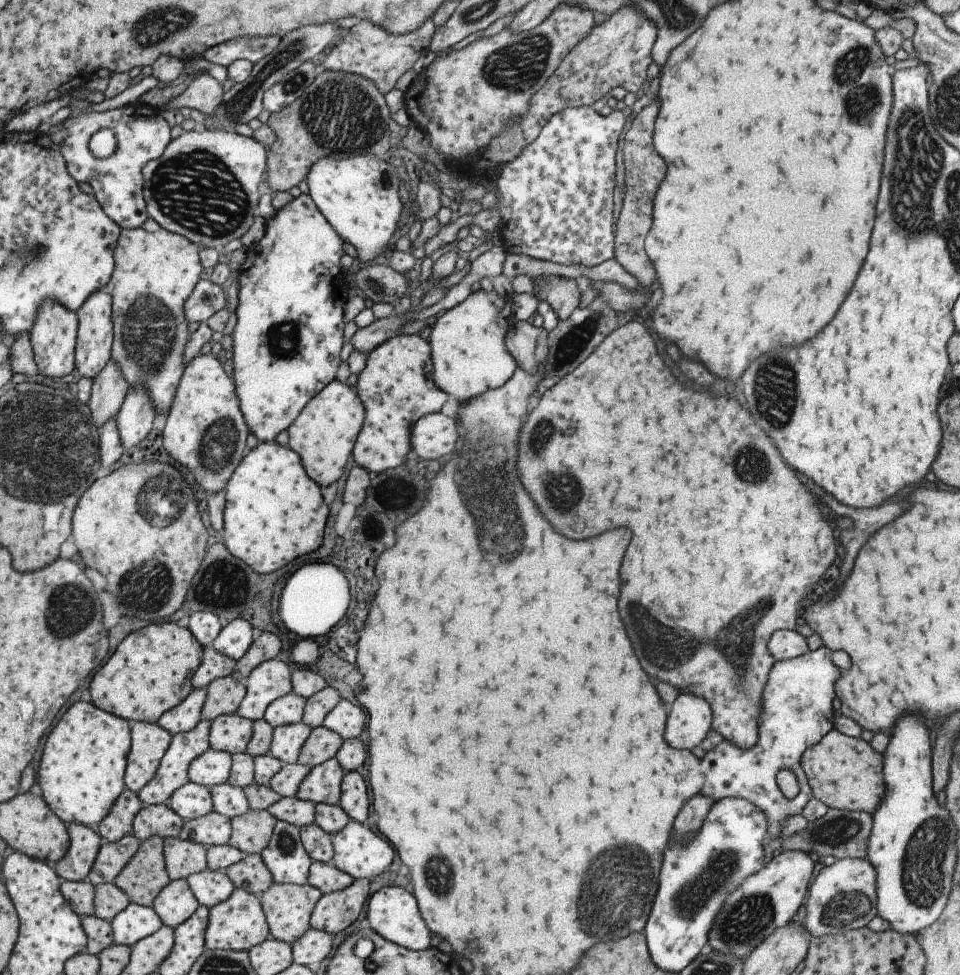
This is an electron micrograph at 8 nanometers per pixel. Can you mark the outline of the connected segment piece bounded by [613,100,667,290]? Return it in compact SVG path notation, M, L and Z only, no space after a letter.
M651 102L645 108L642 108L633 116L629 129L623 136L623 164L625 195L623 196L622 206L619 210L617 224L614 224L614 258L631 276L634 276L638 282L638 288L647 290L651 280L655 278L655 271L652 262L646 255L644 249L644 240L651 226L651 200L653 194L659 186L659 182L665 176L665 162L655 154L653 144L651 144L651 128L653 120L657 114L659 102Z

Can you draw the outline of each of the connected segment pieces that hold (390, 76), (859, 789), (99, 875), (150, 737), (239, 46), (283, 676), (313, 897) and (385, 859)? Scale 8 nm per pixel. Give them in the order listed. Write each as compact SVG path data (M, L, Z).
M366 18L359 19L357 24L348 28L342 39L333 45L323 57L319 69L353 73L370 80L374 87L384 95L389 92L397 78L413 66L413 62L429 50L429 43L435 30L436 22L429 18L412 31L396 35L383 27L373 24Z
M832 728L821 740L803 751L800 765L812 796L829 809L871 814L884 797L882 756L871 750L866 737L849 737Z
M131 832L122 836L118 841L103 842L85 880L92 885L113 883L115 876L135 854L139 843L140 841Z
M130 723L130 747L123 777L125 789L136 793L151 780L171 737L157 723Z
M242 36L213 45L203 52L202 57L210 63L226 67L231 61L247 59L254 63L269 54L279 42L276 36Z
M269 659L258 664L244 680L245 696L236 713L251 722L262 719L265 707L277 697L292 690L289 666Z
M272 882L269 888L266 888L265 892L262 892L258 896L260 907L268 926L269 936L287 944L291 944L294 940L297 940L297 938L310 928L309 917L321 895L317 888L313 888L307 884L296 885Z
M353 819L331 836L333 856L331 864L337 867L341 872L348 874L353 880L369 879L385 872L388 866L393 862L393 850L389 844L381 838L375 836L369 827L358 823Z

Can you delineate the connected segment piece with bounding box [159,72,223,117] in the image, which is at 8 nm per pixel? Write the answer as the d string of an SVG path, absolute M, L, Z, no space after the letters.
M206 72L188 81L185 90L178 94L168 105L159 107L162 110L188 107L211 117L222 103L222 84Z

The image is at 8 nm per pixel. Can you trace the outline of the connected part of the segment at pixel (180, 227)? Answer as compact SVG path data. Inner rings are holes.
M199 129L185 131L171 139L164 151L143 165L142 193L146 213L161 228L184 236L199 248L220 250L231 240L241 238L257 216L256 203L266 171L266 150L261 143L234 131Z

